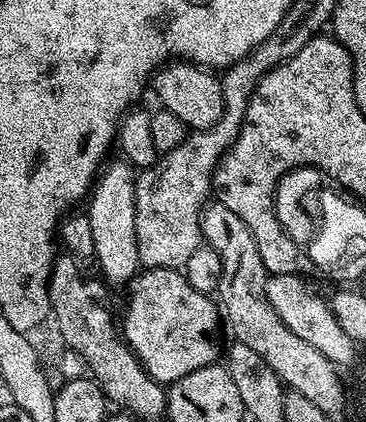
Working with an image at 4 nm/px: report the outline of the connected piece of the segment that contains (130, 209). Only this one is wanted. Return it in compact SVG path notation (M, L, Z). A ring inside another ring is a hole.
M119 158L113 160L100 171L94 181L89 193L91 205L85 208L85 215L89 218L89 230L93 230L94 263L99 264L100 270L103 271L102 279L111 286L114 284L127 286L135 279L141 268L137 250L135 176L130 164Z

